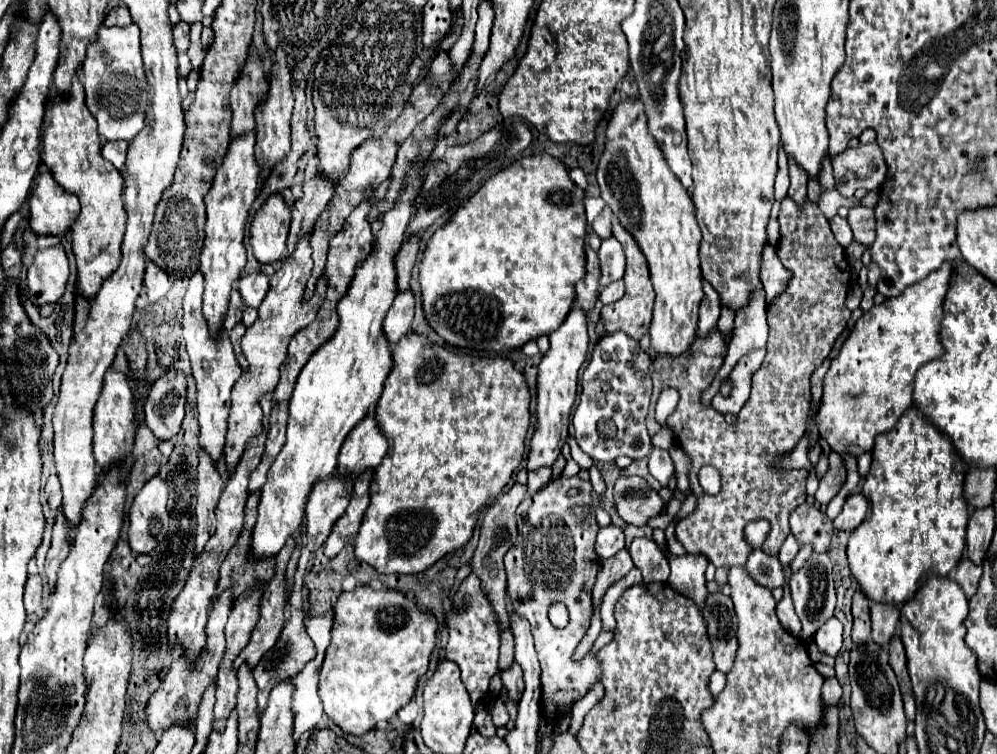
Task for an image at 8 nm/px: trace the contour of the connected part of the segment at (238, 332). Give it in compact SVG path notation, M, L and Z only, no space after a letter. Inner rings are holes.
M237 323L237 327L231 329L229 339L231 339L231 343L233 343L233 351L235 351L235 355L237 355L239 365L241 365L241 367L247 367L247 359L243 357L243 351L241 351L241 337L243 337L243 333L245 333L245 325L243 325L243 323Z

